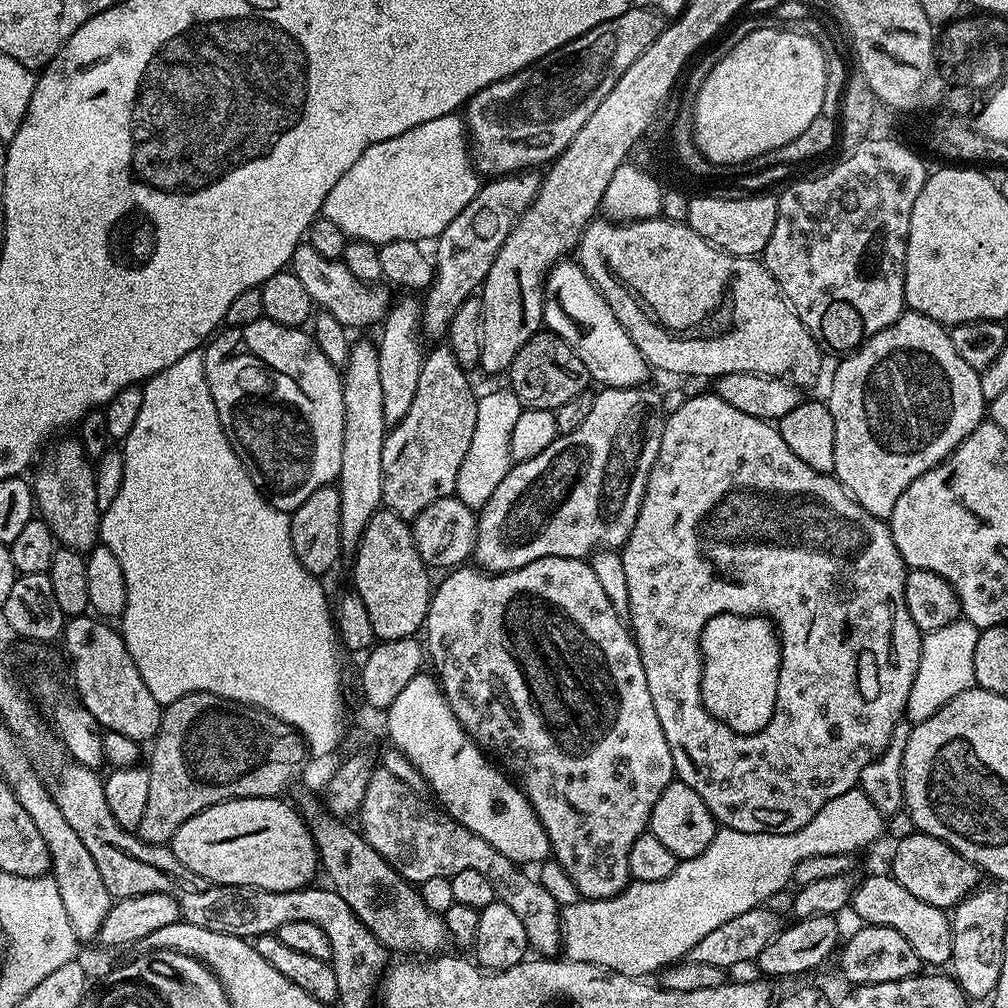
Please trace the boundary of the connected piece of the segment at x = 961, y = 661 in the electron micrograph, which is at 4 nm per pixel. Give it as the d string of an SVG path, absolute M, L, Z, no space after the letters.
M966 619L955 620L952 624L947 624L946 626L942 626L938 630L934 630L933 632L923 633L921 642L920 642L920 661L918 662L918 674L914 674L914 680L916 684L914 686L910 686L910 698L908 699L909 705L915 706L915 704L932 704L928 706L935 706L936 708L941 708L942 706L946 706L946 702L950 698L954 698L958 694L962 694L967 688L973 687L976 684L976 675L974 674L974 646L978 646L978 638L980 637L981 629L976 628Z

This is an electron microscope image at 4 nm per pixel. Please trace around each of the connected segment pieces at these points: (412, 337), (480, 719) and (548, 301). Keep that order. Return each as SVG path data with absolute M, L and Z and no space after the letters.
M405 295L405 300L397 299L388 309L387 316L382 321L384 333L378 339L378 378L382 381L382 414L386 416L388 425L402 422L414 403L414 394L418 391L418 374L422 370L422 362L426 355L426 348L420 345L422 341L422 304L415 295Z
M551 556L530 562L513 572L495 574L475 566L457 566L445 576L448 577L441 584L435 585L423 631L428 632L426 652L430 664L436 667L434 672L448 705L454 710L460 725L467 730L469 738L485 753L495 757L499 767L509 777L518 781L520 791L546 830L551 855L569 875L579 895L589 900L617 896L630 883L630 846L634 846L635 840L642 833L649 831L648 823L654 802L658 802L662 790L672 784L676 775L674 758L670 758L670 746L666 742L666 734L662 734L662 722L658 722L658 714L654 714L654 702L650 702L650 686L646 686L646 670L642 670L642 658L638 654L638 646L632 638L629 625L616 613L610 598L606 598L587 559Z
M565 258L551 268L548 277L544 279L544 322L543 327L551 333L556 333L566 343L569 344L570 350L574 352L585 364L589 377L596 380L604 388L638 388L645 383L644 380L650 373L650 366L642 358L638 346L626 334L622 322L610 310L610 306L604 301L602 293L596 289L592 279L589 278L584 269L580 267L575 259Z

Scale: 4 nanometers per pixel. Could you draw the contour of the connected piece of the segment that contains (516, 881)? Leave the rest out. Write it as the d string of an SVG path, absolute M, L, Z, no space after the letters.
M377 767L373 771L366 786L366 794L360 803L359 820L358 828L366 838L366 842L370 842L370 846L374 846L374 850L378 850L378 854L382 854L384 861L399 876L403 876L409 884L418 886L422 882L426 882L426 878L438 878L439 876L450 878L454 874L458 874L460 868L478 870L478 874L483 874L489 880L490 886L494 886L496 899L501 900L506 906L510 906L510 910L514 910L514 914L518 914L518 918L526 930L529 949L533 953L544 958L552 958L561 951L560 913L562 908L550 896L549 891L543 888L539 879L535 875L527 876L524 873L527 871L521 865L515 864L510 858L506 858L506 854L494 850L494 846L490 846L490 842L478 838L478 834L463 828L447 812L439 807L433 806L431 808L430 805L423 804L390 769Z

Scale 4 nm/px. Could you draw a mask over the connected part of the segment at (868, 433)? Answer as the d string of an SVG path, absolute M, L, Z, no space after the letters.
M911 310L904 311L894 323L878 330L878 334L865 340L859 348L847 353L841 360L844 361L837 366L836 373L832 376L832 389L829 390L828 396L826 395L828 409L834 418L834 475L840 481L840 485L858 502L858 506L862 506L862 510L874 514L874 518L888 522L892 519L894 502L902 498L906 486L910 486L910 482L914 482L922 474L926 474L931 468L941 464L985 419L986 396L984 400L984 384L980 381L981 373L972 368L970 362L962 359L958 355L958 350L954 350L954 342L945 325L926 318L926 314Z

